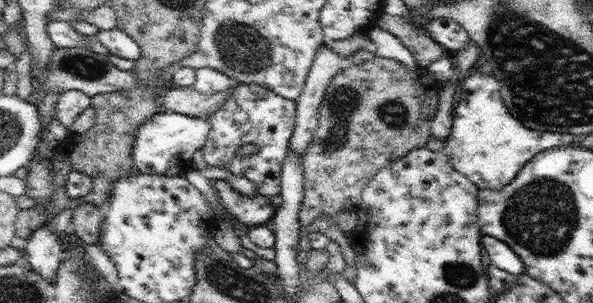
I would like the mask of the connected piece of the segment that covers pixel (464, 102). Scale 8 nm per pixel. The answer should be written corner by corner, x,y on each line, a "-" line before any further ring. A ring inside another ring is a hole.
475,72
465,77
461,86
461,99
454,108
452,131
443,152
451,166
479,190
504,188
533,156
577,140
573,134
535,131
511,116
501,96
501,83
491,73

